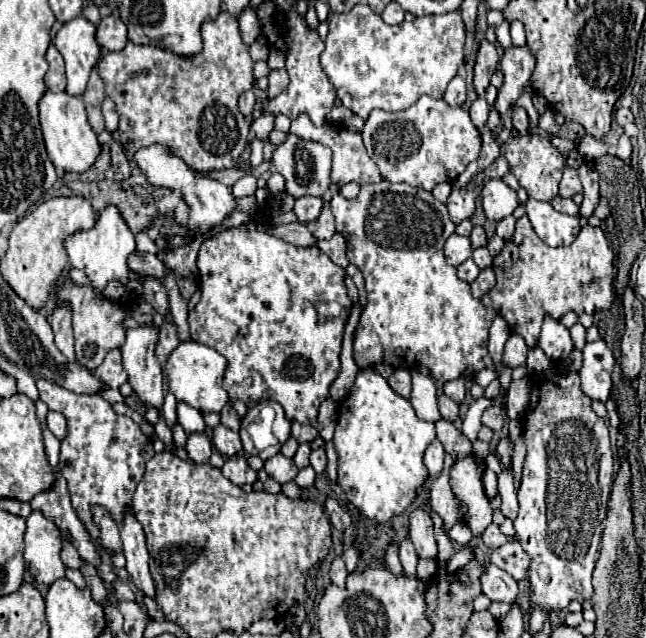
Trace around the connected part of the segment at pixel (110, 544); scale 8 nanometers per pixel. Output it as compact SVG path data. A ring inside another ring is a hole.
M94 506L94 508L92 508L92 514L94 514L94 518L96 518L96 524L98 524L100 530L102 530L102 536L100 536L98 546L100 546L102 550L108 550L108 552L118 552L118 550L122 550L118 524L116 524L116 522L108 516L108 512L106 512L104 508L100 508L100 506Z

